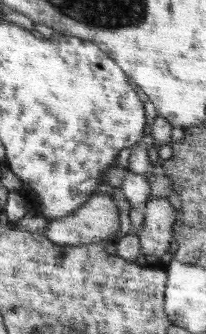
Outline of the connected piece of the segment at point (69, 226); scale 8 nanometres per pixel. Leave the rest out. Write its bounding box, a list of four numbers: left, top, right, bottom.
[46,193,120,246]

